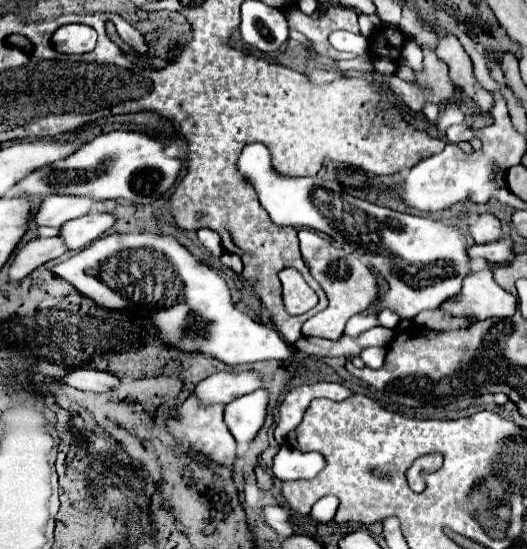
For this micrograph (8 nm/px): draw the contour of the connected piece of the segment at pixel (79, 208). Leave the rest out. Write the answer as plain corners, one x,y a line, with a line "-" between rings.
47,195
35,213
37,225
59,227
65,221
83,217
91,213
95,201
91,197
77,197
77,195

